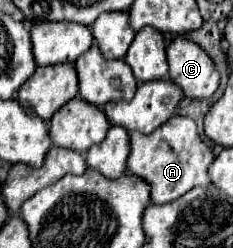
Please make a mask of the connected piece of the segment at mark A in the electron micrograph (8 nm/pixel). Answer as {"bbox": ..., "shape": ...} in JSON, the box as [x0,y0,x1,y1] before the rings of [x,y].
{"bbox":[126,116,214,204],"shape":[[[172,116],[154,134],[130,134],[130,156],[126,160],[128,172],[144,178],[152,188],[152,204],[168,204],[196,186],[208,186],[208,166],[214,154],[206,142],[200,140],[196,124],[188,116]]]}

